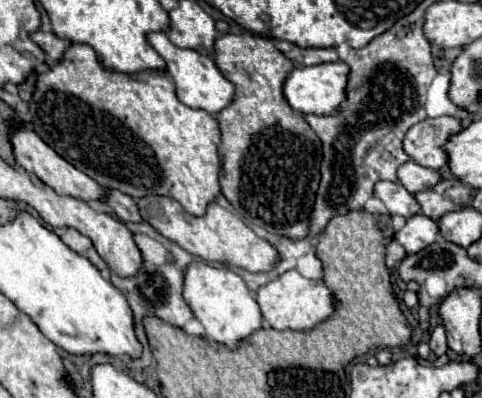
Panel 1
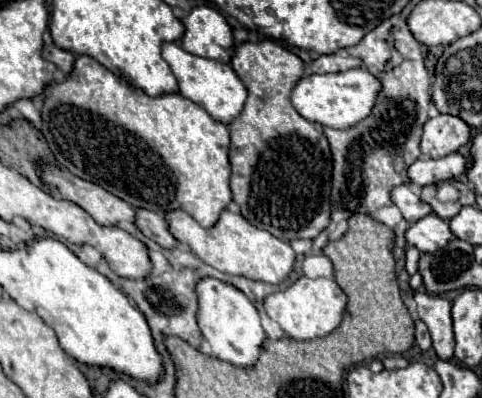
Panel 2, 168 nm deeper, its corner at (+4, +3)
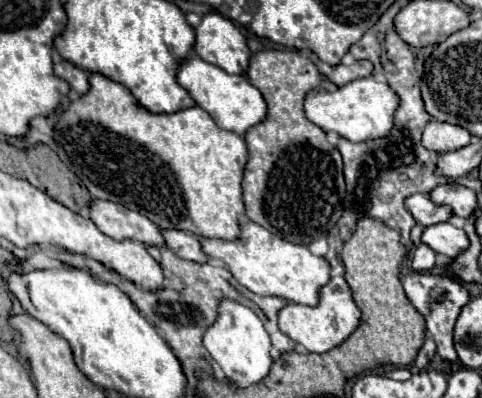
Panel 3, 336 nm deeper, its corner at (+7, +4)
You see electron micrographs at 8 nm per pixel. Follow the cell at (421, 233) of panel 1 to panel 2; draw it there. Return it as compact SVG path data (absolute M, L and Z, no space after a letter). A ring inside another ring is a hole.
M435 213L421 217L419 221L411 223L405 231L405 241L423 253L443 249L451 237L453 233L449 229L447 219L441 219Z

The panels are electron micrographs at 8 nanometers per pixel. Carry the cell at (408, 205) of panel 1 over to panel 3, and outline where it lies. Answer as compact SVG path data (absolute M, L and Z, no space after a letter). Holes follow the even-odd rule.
M414 194L406 200L406 206L408 210L412 212L412 216L416 218L418 224L424 224L424 226L432 226L432 224L440 224L440 222L448 222L454 214L452 214L452 208L448 206L438 206L434 204L428 196L424 194Z

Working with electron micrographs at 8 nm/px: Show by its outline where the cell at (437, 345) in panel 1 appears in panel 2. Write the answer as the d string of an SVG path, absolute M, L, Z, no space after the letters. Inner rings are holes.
M415 293L417 313L421 321L429 327L433 349L439 359L453 357L453 327L451 327L451 303L439 295L429 293Z

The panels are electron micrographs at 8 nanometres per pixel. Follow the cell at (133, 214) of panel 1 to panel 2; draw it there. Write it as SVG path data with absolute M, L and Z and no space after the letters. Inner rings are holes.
M135 209L135 225L141 229L141 233L153 241L157 241L161 247L175 247L175 237L167 231L165 219L149 209Z

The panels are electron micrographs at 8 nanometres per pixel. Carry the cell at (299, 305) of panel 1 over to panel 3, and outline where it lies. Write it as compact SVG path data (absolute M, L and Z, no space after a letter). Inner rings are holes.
M334 276L320 292L320 304L318 306L302 306L302 304L288 304L280 310L278 326L280 330L292 338L296 344L302 344L310 352L324 354L336 346L340 346L358 326L360 326L362 312L352 300L352 292L344 276Z

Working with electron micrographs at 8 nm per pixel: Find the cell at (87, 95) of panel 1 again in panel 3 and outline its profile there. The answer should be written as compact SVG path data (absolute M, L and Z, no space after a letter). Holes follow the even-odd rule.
M90 74L90 92L84 94L80 100L70 102L68 108L62 112L60 122L54 128L56 132L56 144L58 144L58 156L60 160L84 182L84 186L88 188L88 192L92 194L92 198L98 200L112 200L116 204L124 204L126 208L132 208L134 212L140 212L144 216L148 216L148 220L152 220L156 226L160 226L162 230L182 230L182 232L190 232L196 236L204 236L204 238L220 238L220 240L238 240L240 236L240 220L244 216L244 200L242 200L242 176L244 176L244 164L248 162L248 146L244 142L242 136L222 130L216 126L216 122L212 120L212 116L202 110L200 106L194 108L186 108L174 114L152 114L146 108L142 108L136 98L130 94L130 90L114 80L108 80L100 74Z

